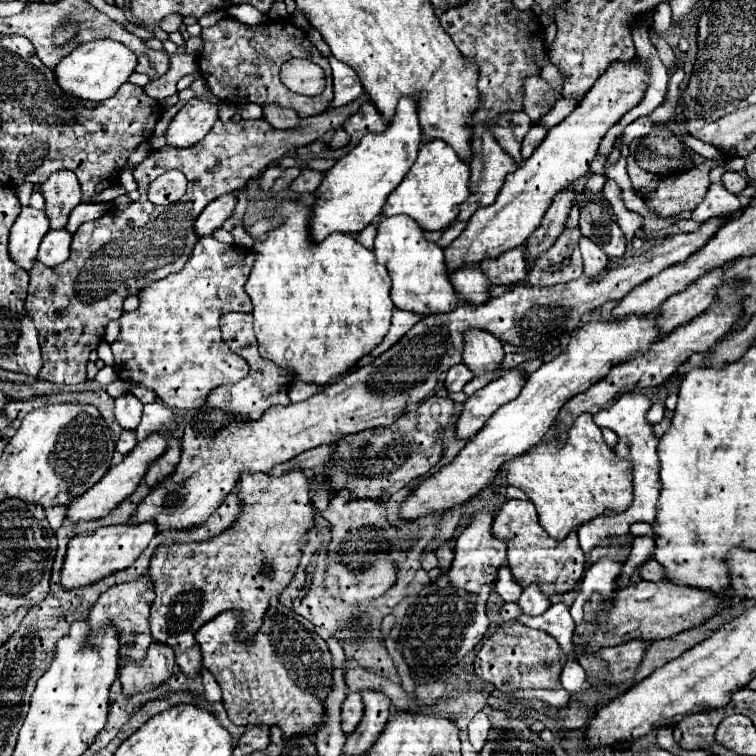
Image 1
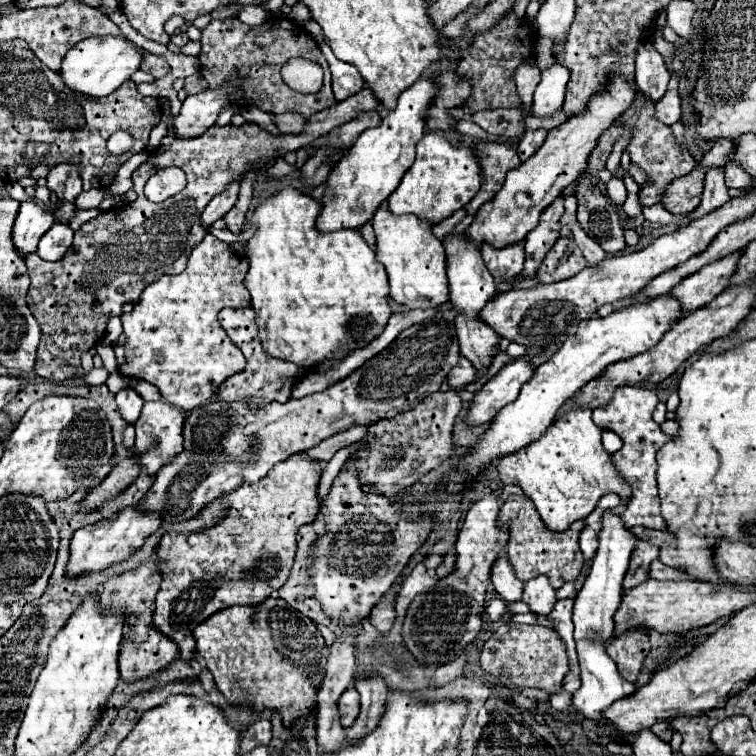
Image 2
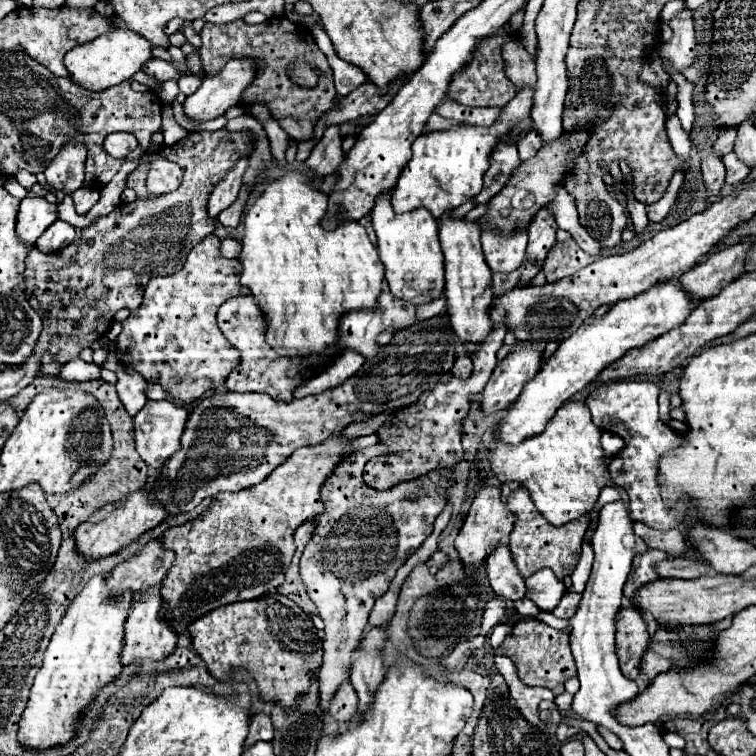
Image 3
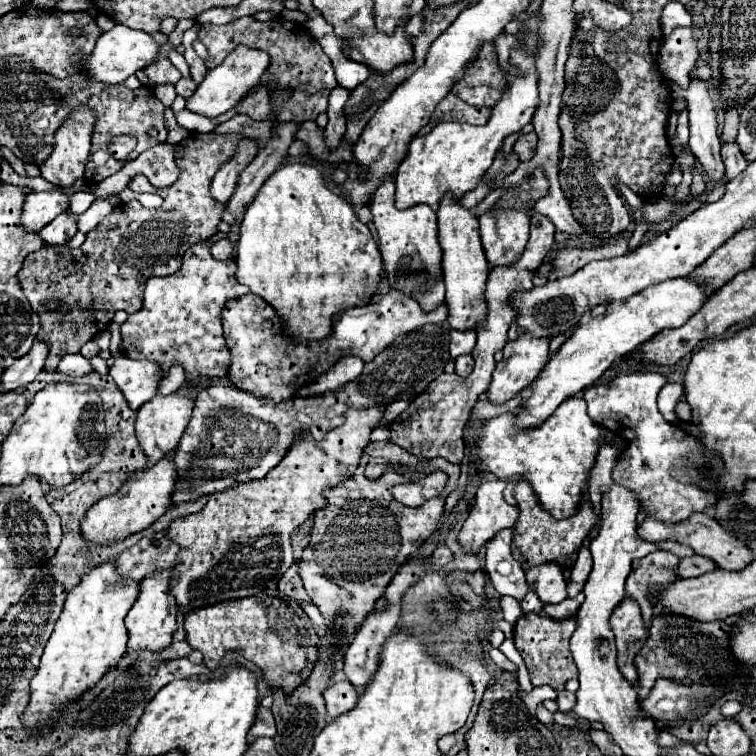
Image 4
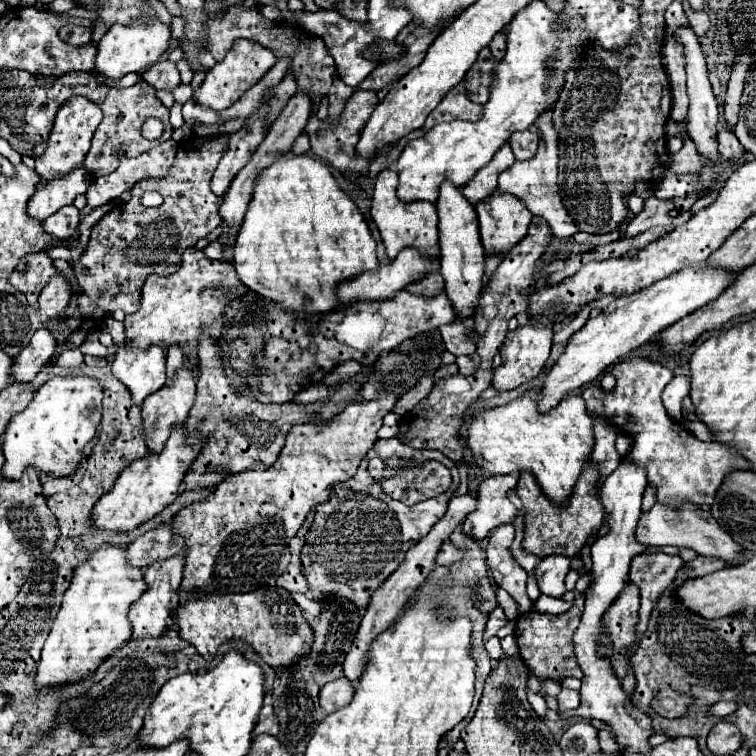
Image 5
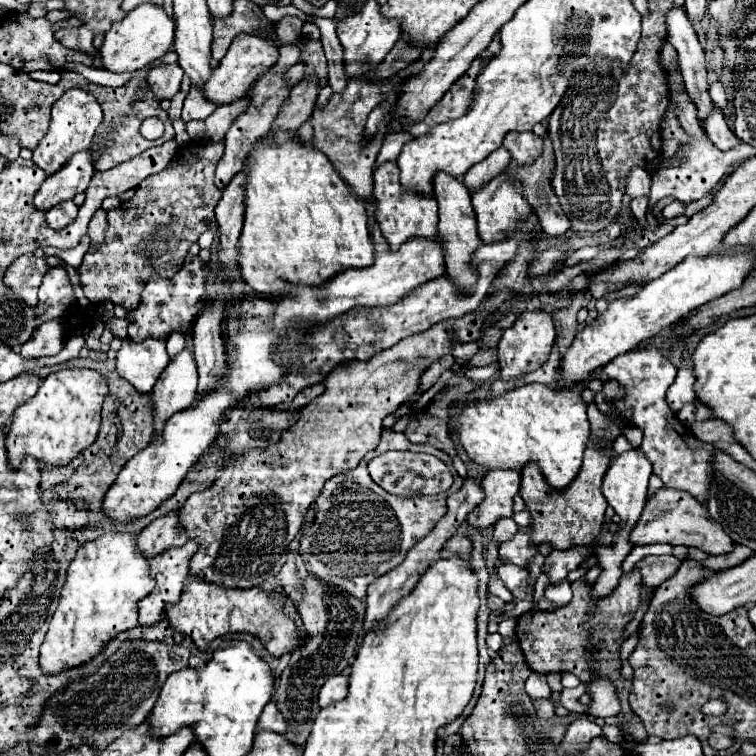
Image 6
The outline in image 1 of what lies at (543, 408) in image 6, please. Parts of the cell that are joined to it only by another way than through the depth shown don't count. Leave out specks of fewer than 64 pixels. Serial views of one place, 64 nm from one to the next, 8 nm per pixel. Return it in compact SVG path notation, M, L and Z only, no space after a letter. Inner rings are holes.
M580 414L574 420L574 424L568 430L568 442L564 446L560 446L556 440L548 440L526 454L512 458L504 464L504 468L508 470L508 482L528 494L528 498L534 502L538 510L542 528L556 540L564 540L574 528L580 528L582 524L606 514L608 510L616 514L624 512L632 500L630 464L626 464L626 460L618 460L616 452L604 442L600 428L594 424L590 414Z

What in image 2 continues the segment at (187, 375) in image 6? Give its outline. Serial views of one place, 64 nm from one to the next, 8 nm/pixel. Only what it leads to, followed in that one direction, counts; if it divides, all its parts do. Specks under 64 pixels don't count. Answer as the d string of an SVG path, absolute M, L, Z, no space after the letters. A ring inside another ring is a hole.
M146 402L142 408L142 414L138 422L134 424L136 428L136 452L140 454L142 466L148 468L148 476L154 476L162 464L168 464L174 460L178 452L182 452L182 422L184 416L178 408L166 404L166 402Z

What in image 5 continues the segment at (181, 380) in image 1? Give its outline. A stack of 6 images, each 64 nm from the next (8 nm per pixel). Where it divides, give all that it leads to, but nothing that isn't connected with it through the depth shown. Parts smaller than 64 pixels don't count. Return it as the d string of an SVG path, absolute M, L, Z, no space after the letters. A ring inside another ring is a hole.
M188 248L182 256L182 264L178 268L178 272L174 272L172 276L158 276L158 274L150 274L144 282L142 288L142 302L140 302L140 310L126 316L124 320L124 330L126 330L126 346L132 348L150 348L150 344L158 344L164 352L168 352L170 346L180 346L186 360L190 362L192 368L198 366L198 354L194 352L194 348L198 346L198 336L202 336L202 324L206 324L210 328L210 336L214 336L214 340L220 342L222 338L222 328L224 328L224 306L228 300L238 298L246 294L244 284L238 280L236 270L232 266L232 262L226 260L210 260L202 250L196 248Z

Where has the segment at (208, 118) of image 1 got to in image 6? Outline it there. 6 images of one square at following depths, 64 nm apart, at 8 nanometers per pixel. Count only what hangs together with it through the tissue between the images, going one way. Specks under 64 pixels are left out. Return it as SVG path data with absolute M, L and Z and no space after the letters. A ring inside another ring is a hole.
M240 34L232 40L228 54L220 60L220 66L212 70L210 80L206 80L206 100L222 106L222 104L232 104L234 100L240 100L246 94L246 88L266 72L266 68L274 66L278 60L278 50L276 46L266 40L264 34Z

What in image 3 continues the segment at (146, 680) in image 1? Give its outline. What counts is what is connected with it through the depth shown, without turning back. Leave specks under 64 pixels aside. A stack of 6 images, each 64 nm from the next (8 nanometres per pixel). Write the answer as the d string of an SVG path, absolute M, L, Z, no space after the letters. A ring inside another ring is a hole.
M152 588L148 590L142 600L134 602L126 620L126 636L124 636L124 648L122 648L122 666L128 666L134 662L134 658L150 658L150 660L162 660L168 654L174 652L178 636L172 632L170 624L166 624L166 620L158 618L162 606L162 598L160 598L160 588Z

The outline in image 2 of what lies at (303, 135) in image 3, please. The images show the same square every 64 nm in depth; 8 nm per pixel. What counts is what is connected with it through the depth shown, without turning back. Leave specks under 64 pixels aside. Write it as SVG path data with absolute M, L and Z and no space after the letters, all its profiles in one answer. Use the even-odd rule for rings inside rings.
M286 112L282 116L272 116L272 122L282 134L300 134L304 128L302 116L296 116L294 112Z

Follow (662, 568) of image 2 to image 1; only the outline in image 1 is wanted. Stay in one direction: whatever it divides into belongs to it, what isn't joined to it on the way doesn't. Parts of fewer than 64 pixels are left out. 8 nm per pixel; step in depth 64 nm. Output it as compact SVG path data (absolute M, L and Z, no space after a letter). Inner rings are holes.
M648 560L648 564L644 564L640 568L640 576L642 576L642 580L660 582L662 580L662 566L658 566L656 560Z

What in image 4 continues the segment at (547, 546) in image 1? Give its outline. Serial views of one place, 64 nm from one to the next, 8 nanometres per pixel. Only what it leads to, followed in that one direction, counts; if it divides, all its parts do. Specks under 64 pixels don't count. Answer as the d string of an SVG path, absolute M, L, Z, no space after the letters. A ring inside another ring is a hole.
M518 480L516 488L514 488L514 498L516 498L516 506L520 510L520 518L518 518L516 526L514 526L514 538L512 538L512 542L514 542L514 546L522 554L522 568L528 570L528 568L534 568L534 566L540 566L540 564L546 564L546 562L554 562L554 564L558 562L558 566L562 566L564 570L572 568L574 560L578 558L576 550L582 546L582 542L588 536L590 528L598 520L598 516L592 510L592 504L586 500L572 518L554 520L538 504L538 500L534 498L532 486L526 480Z

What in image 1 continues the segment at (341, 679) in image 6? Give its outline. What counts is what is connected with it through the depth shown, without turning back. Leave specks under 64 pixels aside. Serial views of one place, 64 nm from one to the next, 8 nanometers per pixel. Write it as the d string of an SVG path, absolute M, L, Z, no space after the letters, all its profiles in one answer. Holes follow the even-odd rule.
M350 694L342 704L342 732L346 732L346 736L354 732L358 720L362 720L362 696Z

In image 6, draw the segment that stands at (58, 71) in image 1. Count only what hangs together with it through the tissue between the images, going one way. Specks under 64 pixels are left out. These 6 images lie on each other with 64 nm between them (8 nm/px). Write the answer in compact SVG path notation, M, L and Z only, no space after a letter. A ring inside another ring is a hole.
M144 2L136 10L132 10L122 22L116 22L106 32L100 48L102 68L114 74L136 72L140 68L150 66L154 60L160 60L170 50L172 42L174 42L174 22L160 6Z

